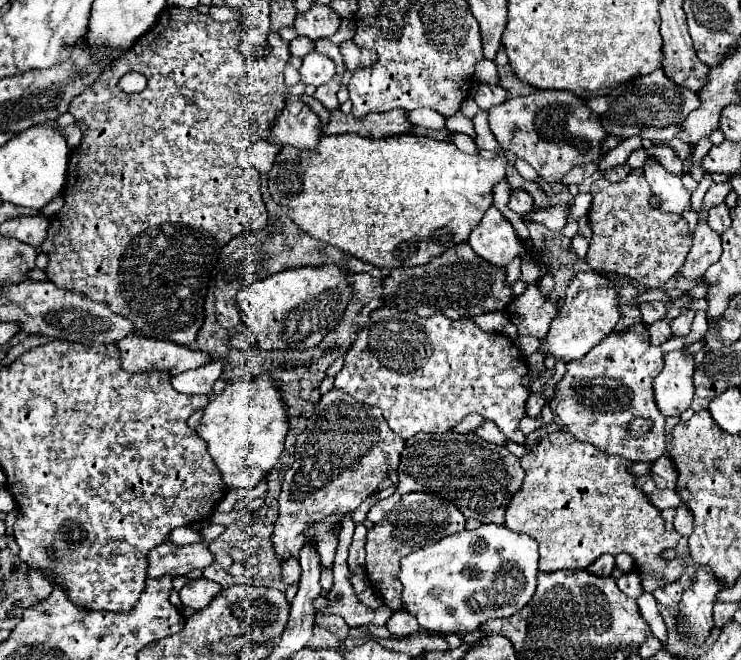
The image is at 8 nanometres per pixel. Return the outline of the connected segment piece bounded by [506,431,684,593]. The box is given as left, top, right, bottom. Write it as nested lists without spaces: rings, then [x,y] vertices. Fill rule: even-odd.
[[[556,431],[546,435],[542,443],[532,449],[532,455],[522,457],[520,463],[526,471],[526,483],[506,509],[506,527],[536,539],[540,549],[540,571],[552,573],[558,569],[588,569],[602,553],[630,553],[636,559],[636,567],[642,575],[642,587],[648,593],[660,585],[676,581],[684,573],[680,559],[664,561],[660,557],[664,549],[677,546],[681,535],[677,531],[666,531],[660,511],[648,501],[646,493],[634,489],[636,475],[624,471],[630,461],[602,453],[590,443],[578,443],[578,439],[566,435],[566,431]]]

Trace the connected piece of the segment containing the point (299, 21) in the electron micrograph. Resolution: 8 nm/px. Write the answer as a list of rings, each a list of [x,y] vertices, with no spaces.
[[[314,3],[306,13],[298,13],[294,21],[294,29],[298,35],[310,37],[312,41],[328,39],[338,31],[342,17],[334,13],[328,5]]]

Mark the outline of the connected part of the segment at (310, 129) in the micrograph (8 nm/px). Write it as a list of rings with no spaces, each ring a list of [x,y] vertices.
[[[290,97],[272,127],[268,141],[276,145],[294,145],[298,149],[314,149],[320,139],[320,129],[320,119],[310,107],[300,99]]]

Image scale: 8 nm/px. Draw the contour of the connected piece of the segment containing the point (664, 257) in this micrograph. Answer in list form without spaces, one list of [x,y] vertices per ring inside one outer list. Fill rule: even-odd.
[[[632,169],[632,173],[618,183],[610,183],[600,177],[592,183],[590,193],[594,197],[590,207],[590,227],[594,231],[594,239],[588,249],[586,263],[594,271],[640,279],[640,285],[652,289],[662,287],[680,271],[692,243],[688,223],[680,215],[650,207],[650,189],[642,169]]]

